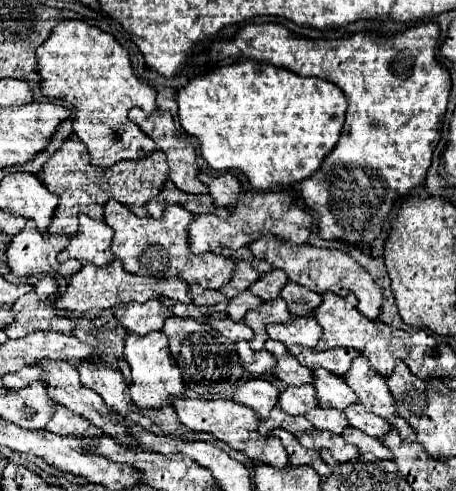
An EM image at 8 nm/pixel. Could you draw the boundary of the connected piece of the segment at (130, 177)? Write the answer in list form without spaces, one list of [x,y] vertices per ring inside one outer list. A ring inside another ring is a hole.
[[[69,138],[61,144],[61,150],[49,158],[49,162],[45,164],[39,178],[43,180],[43,184],[47,186],[49,192],[59,196],[59,206],[55,210],[49,232],[65,234],[71,238],[77,232],[77,214],[79,214],[81,206],[89,206],[89,204],[105,206],[107,200],[113,198],[113,200],[121,202],[123,206],[127,206],[129,210],[133,210],[135,214],[149,216],[145,206],[151,198],[155,198],[155,194],[159,194],[159,190],[163,190],[165,182],[169,180],[169,164],[167,164],[167,156],[161,150],[157,150],[157,152],[149,154],[147,158],[125,160],[125,162],[117,162],[115,166],[111,166],[107,170],[99,170],[99,168],[91,166],[89,158],[85,160],[83,144],[77,142],[77,138]]]

